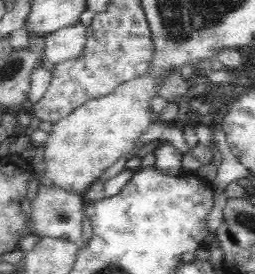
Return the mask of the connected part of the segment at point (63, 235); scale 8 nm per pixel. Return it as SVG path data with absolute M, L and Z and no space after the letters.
M39 184L37 197L31 201L32 233L40 238L63 239L82 244L86 205L81 196Z

